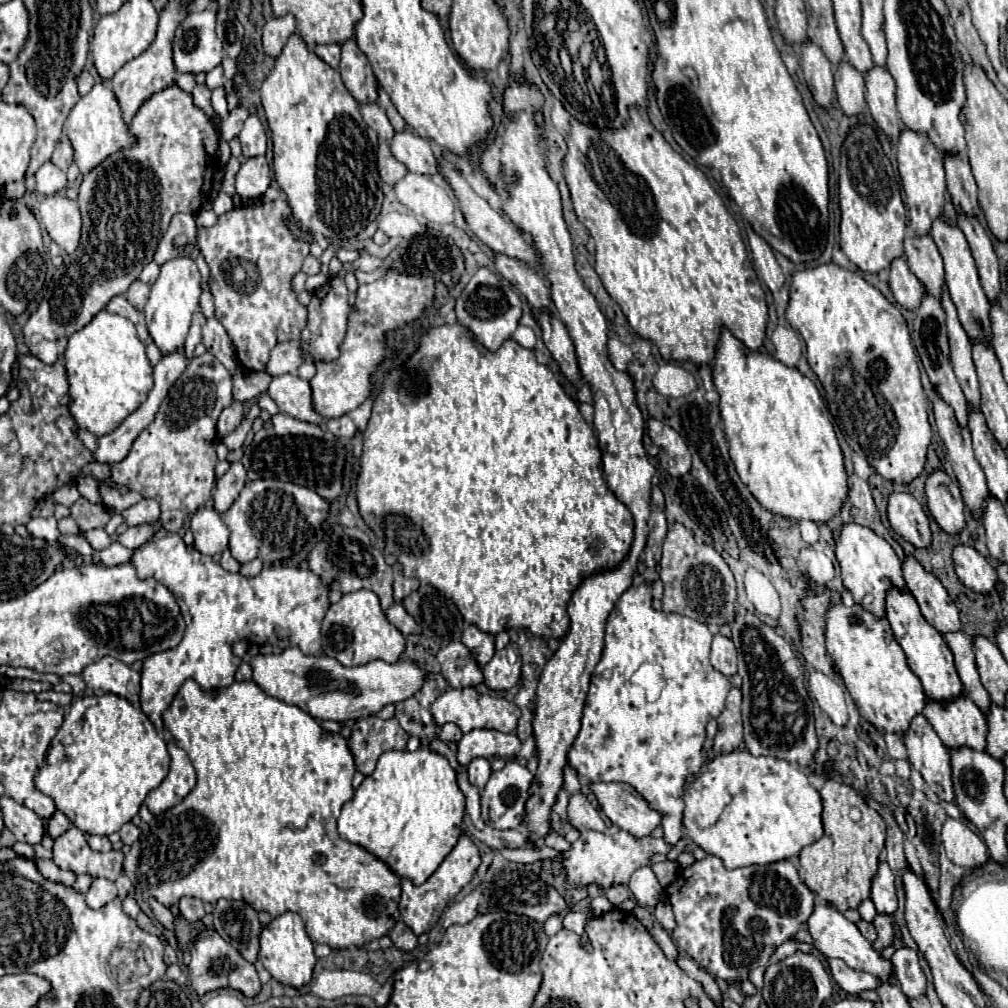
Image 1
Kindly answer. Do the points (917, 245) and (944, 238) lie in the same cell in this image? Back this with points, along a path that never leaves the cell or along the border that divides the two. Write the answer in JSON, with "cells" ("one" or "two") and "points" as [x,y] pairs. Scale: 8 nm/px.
{"cells":"two","points":[[930,233],[932,236],[932,241],[935,241],[936,249],[939,249],[940,257],[943,257],[945,284]]}

